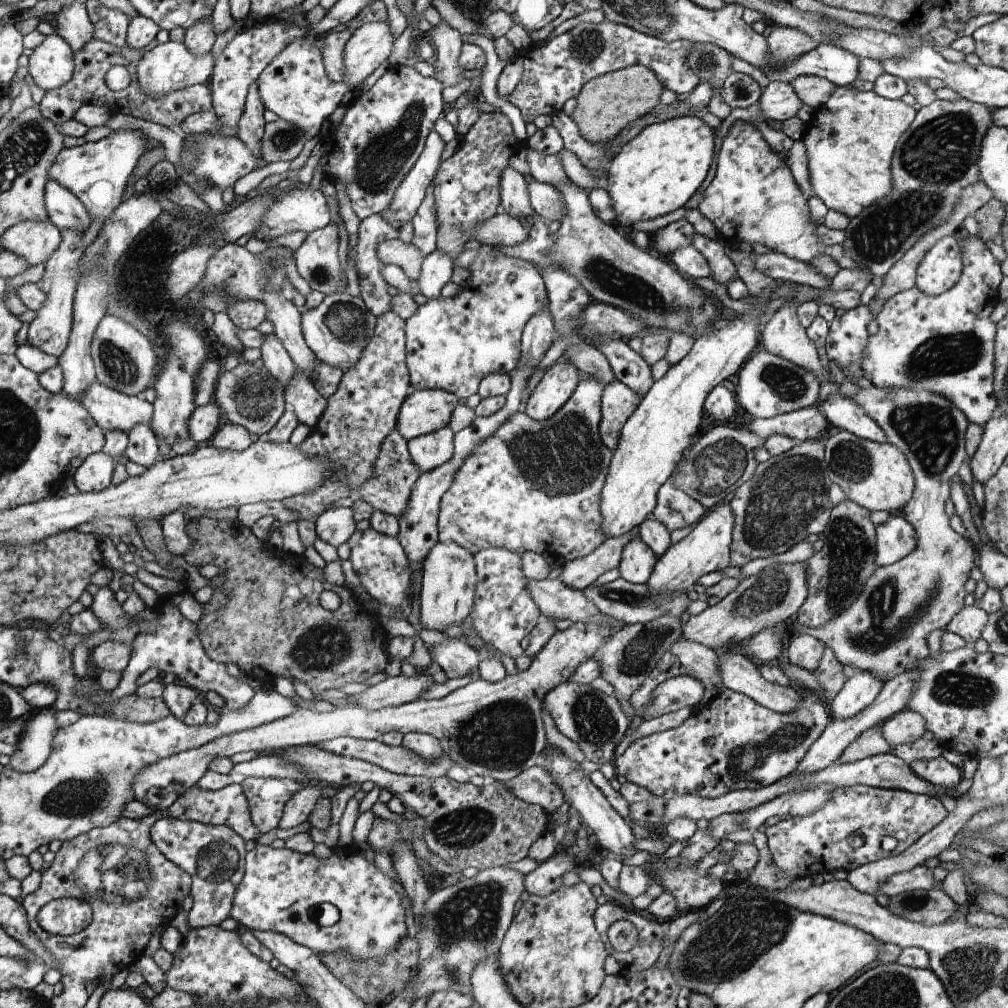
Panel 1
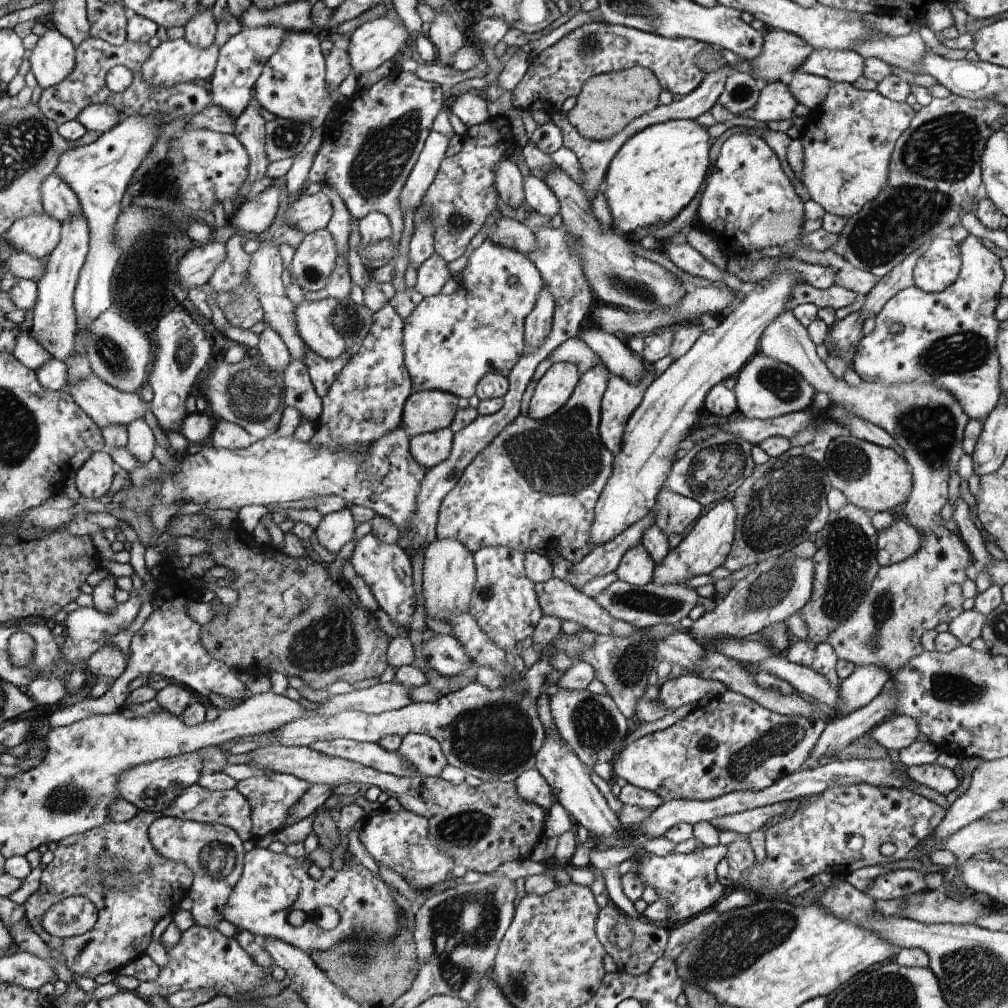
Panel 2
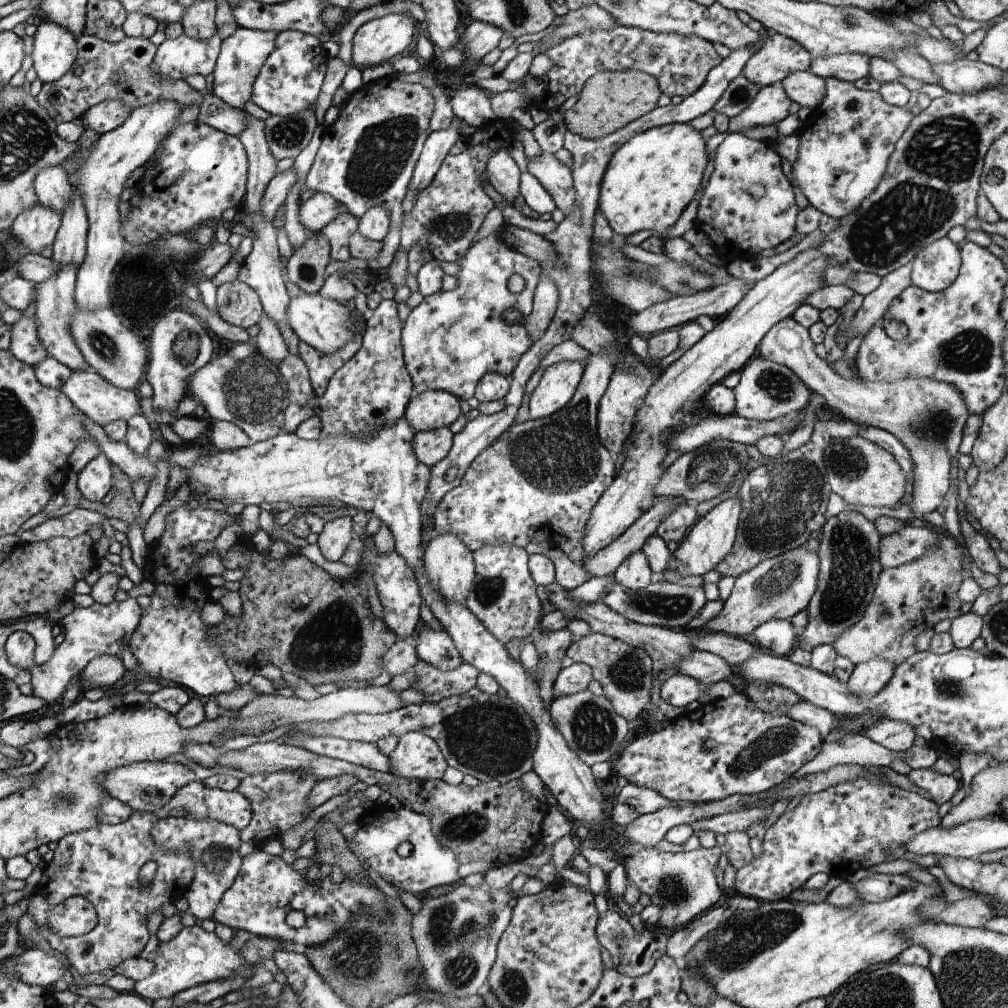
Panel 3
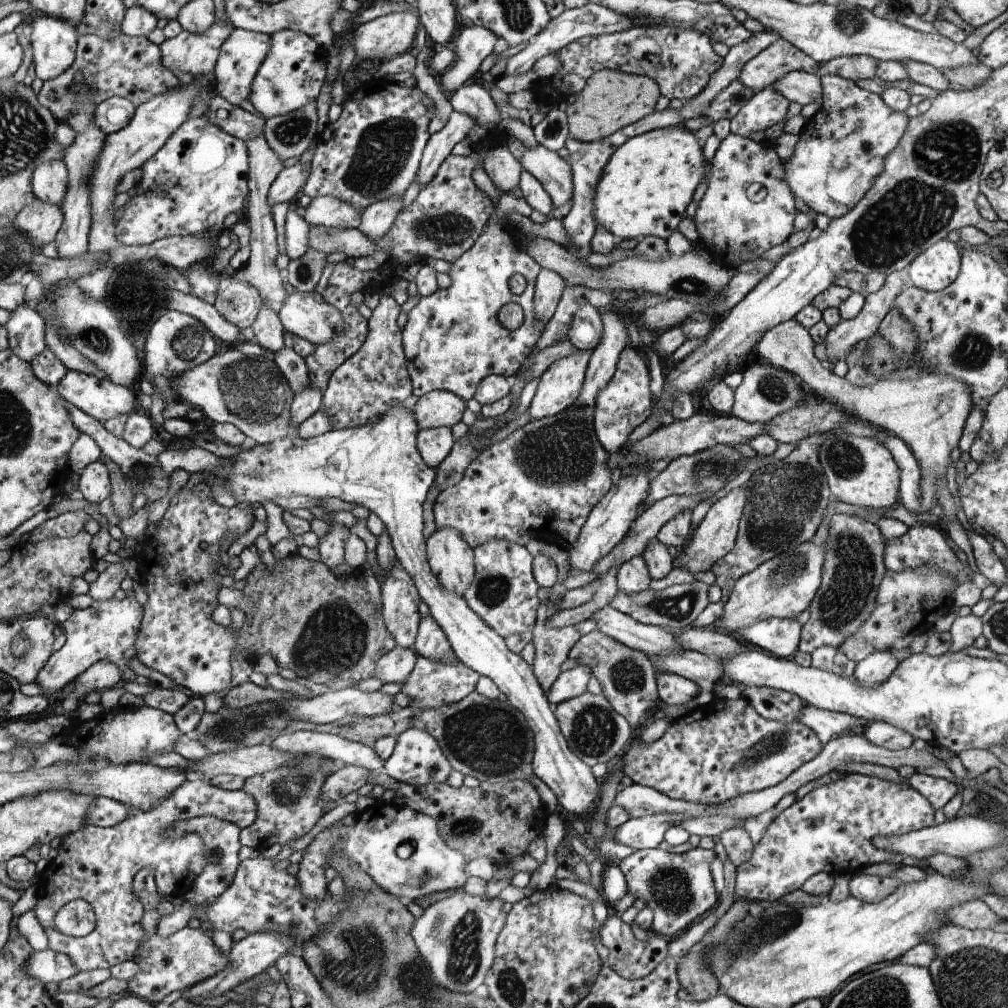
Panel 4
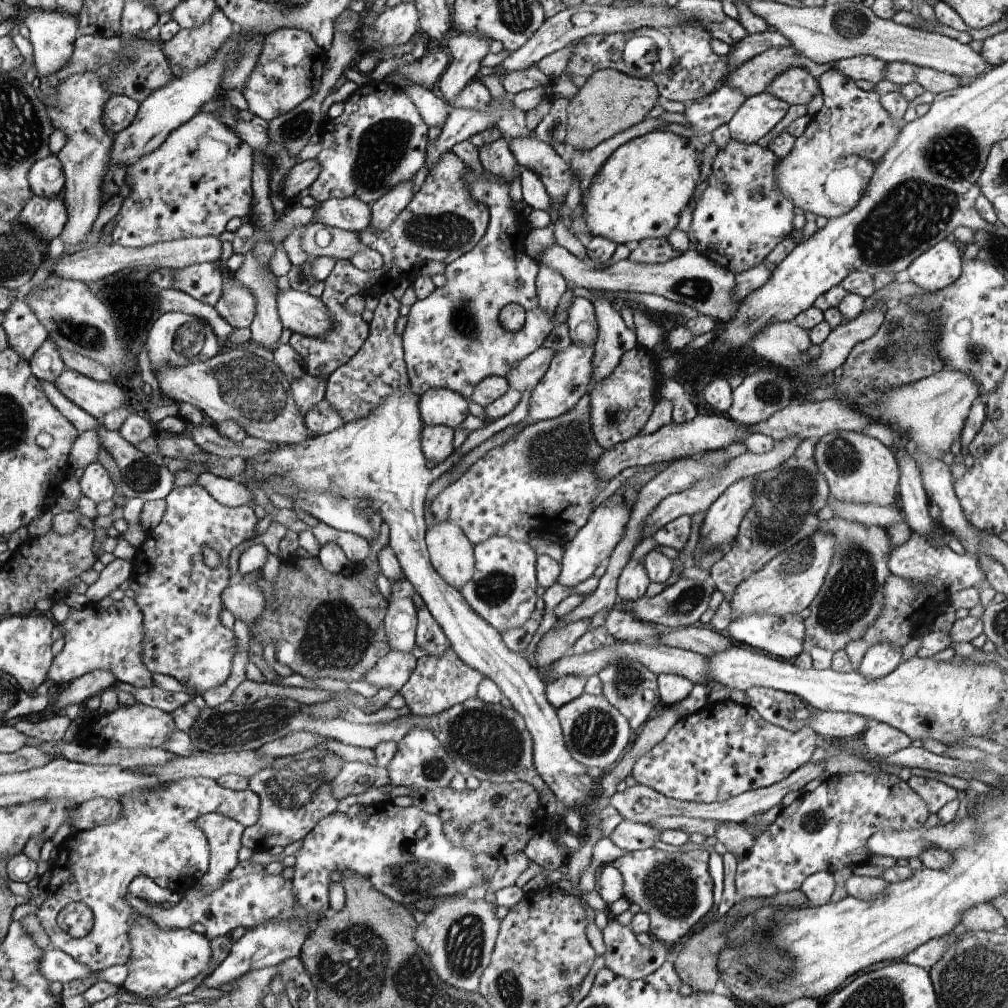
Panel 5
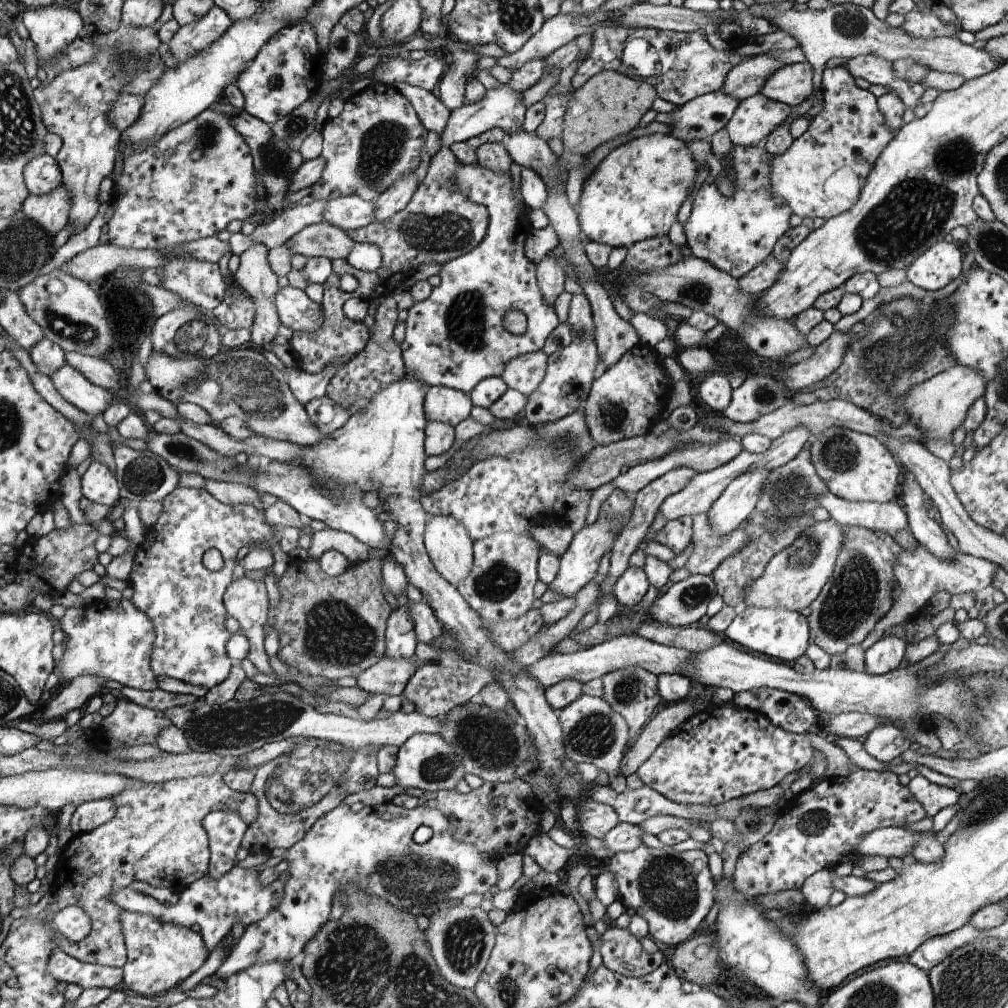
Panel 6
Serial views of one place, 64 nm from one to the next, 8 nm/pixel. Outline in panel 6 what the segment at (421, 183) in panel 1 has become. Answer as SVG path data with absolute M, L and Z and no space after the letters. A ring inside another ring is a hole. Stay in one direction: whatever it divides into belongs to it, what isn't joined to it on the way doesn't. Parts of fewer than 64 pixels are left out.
M500 84L496 89L488 89L486 96L473 105L462 105L455 108L450 114L448 122L441 132L440 149L448 149L454 142L464 142L473 136L478 136L491 128L502 128L507 136L513 135L522 129L522 123L527 114L528 107L521 101L521 92Z

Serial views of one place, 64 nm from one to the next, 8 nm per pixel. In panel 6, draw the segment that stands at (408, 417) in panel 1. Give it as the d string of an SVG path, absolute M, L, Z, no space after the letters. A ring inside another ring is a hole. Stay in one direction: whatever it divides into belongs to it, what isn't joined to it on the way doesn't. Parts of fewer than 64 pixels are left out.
M429 387L425 402L427 422L442 421L456 426L471 416L472 403L471 394L450 387Z

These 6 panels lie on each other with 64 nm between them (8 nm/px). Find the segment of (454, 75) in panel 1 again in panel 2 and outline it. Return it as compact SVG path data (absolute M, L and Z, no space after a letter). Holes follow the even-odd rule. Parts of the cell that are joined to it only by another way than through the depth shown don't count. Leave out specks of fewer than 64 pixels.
M440 8L434 11L435 20L426 33L427 38L438 48L438 57L434 61L440 66L449 66L455 71L453 57L464 46L464 41L467 40L465 38L468 38L467 33L462 34L454 21L445 12L441 12Z

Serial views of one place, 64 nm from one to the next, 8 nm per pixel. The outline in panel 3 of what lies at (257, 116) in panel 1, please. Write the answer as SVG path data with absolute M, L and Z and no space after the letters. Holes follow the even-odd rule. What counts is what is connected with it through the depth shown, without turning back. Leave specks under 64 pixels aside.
M250 117L245 122L245 129L237 136L245 145L245 150L248 152L249 172L248 172L248 188L246 190L243 208L252 211L255 216L255 225L250 231L250 236L253 239L252 252L244 259L238 273L238 280L245 282L251 286L258 294L263 306L263 312L270 317L282 333L284 342L289 348L292 355L298 355L299 338L298 335L291 329L287 317L287 308L291 298L286 293L286 286L282 279L282 269L285 267L282 257L278 252L278 243L276 243L276 235L278 230L274 228L272 222L266 222L260 214L261 198L268 186L268 183L275 177L276 163L278 162L270 152L265 137L265 121L256 117Z

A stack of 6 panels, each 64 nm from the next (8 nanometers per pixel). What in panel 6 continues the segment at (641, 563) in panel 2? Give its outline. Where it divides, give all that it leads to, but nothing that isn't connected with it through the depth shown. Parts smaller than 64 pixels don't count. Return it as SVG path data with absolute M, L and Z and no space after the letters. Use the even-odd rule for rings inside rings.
M629 567L620 575L614 585L614 596L624 606L636 606L650 588L649 578L643 567Z

